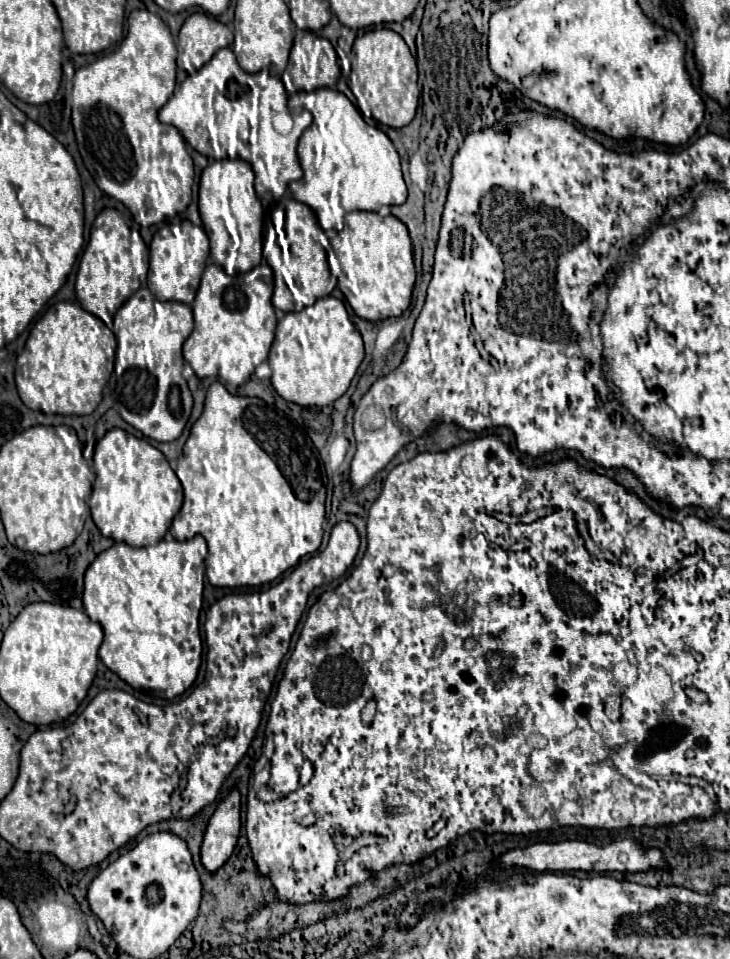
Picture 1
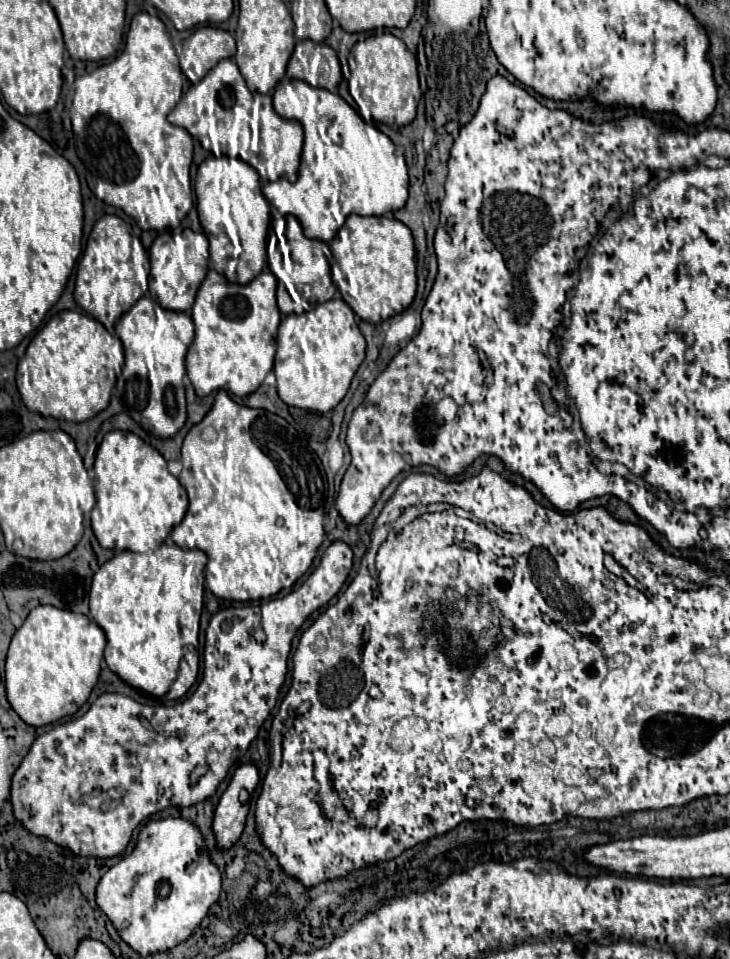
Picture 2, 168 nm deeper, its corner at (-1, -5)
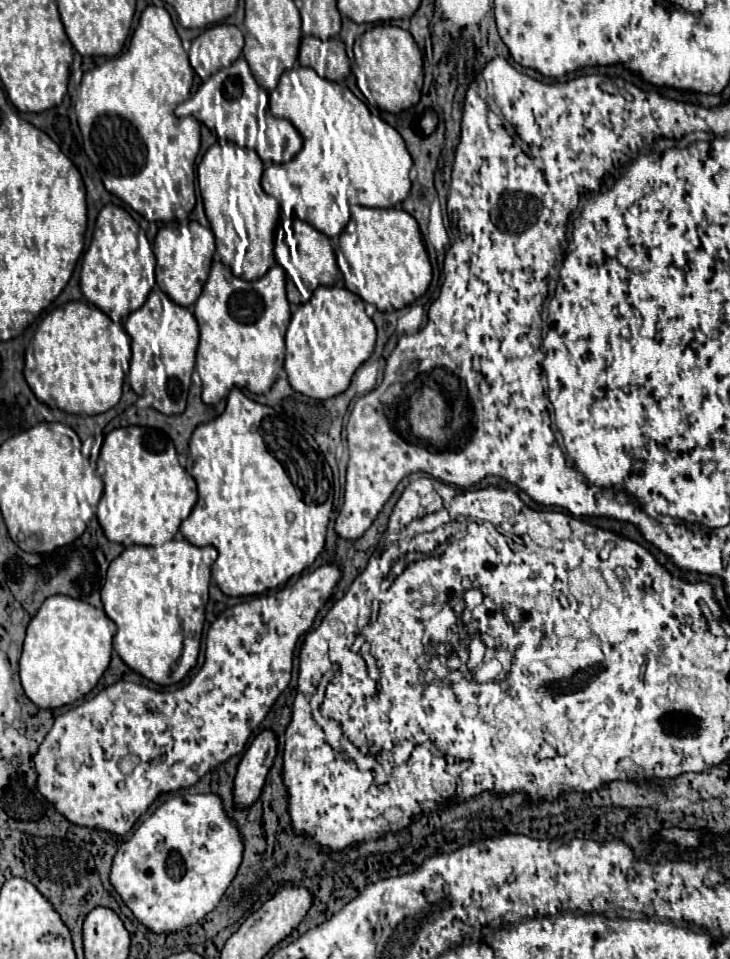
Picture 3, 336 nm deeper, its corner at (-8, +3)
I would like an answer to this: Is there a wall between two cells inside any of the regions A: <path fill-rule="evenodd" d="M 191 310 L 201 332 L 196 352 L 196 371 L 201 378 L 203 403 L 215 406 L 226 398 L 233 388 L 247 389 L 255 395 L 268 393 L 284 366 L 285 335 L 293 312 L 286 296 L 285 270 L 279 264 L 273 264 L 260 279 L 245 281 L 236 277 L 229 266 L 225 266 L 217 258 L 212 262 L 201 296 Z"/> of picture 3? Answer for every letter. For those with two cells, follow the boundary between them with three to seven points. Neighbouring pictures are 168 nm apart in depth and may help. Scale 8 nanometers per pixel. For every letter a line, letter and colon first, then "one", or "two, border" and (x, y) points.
A: one

